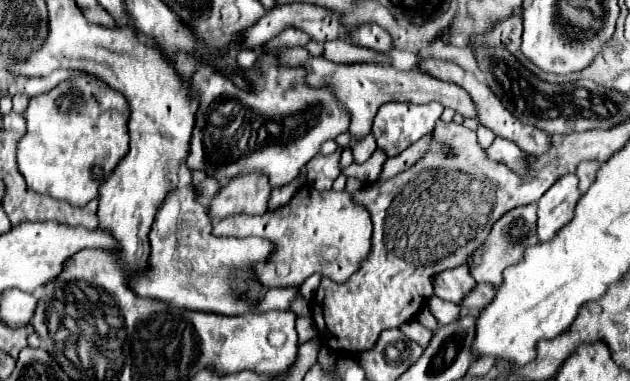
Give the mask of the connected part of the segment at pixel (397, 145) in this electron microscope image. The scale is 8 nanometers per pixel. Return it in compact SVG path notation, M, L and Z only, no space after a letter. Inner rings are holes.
M386 103L378 109L371 132L375 137L378 149L382 149L388 157L394 157L402 153L406 147L410 147L414 141L424 137L424 133L430 133L440 119L444 111L444 105L440 103L426 103L426 105L414 105L414 103Z

